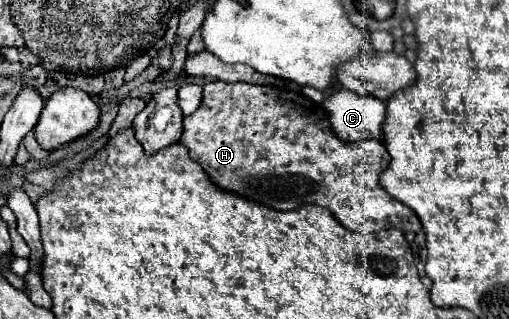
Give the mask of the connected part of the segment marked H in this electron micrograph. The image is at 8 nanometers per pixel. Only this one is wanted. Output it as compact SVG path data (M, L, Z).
M212 81L204 85L202 95L204 99L198 111L184 119L180 143L190 149L190 157L202 165L202 169L218 187L256 203L268 203L268 207L278 211L296 209L306 203L320 205L326 207L346 229L358 233L378 233L390 227L404 233L418 233L422 229L418 215L378 185L380 167L388 165L388 151L378 139L366 139L360 143L340 141L330 131L328 121L316 115L316 105L306 105L306 97L290 89Z

